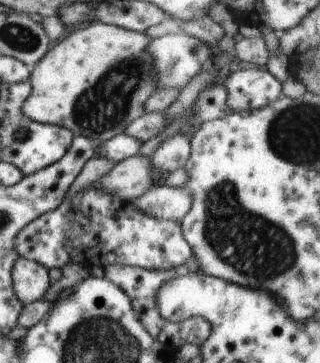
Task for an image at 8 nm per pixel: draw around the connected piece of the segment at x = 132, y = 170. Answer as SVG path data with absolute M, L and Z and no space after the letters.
M135 155L117 163L108 174L96 182L100 191L132 201L145 194L153 185L149 158Z

